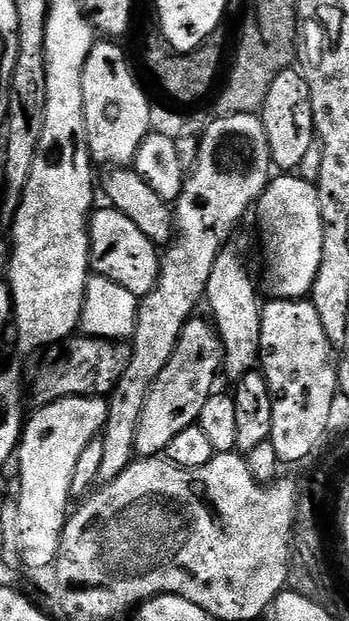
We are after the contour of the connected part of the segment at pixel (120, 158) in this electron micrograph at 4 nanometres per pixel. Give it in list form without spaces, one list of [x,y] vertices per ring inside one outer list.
[[[116,40],[93,41],[92,51],[82,68],[82,108],[86,116],[88,151],[92,154],[93,163],[100,165],[101,162],[104,168],[131,167],[135,163],[138,148],[152,129],[153,103],[148,102],[147,92],[136,83],[136,78],[132,75],[132,66],[120,45],[121,43]]]

